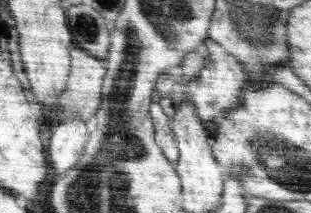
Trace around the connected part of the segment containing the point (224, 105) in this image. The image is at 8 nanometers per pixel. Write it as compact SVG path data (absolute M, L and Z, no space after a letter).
M212 39L202 43L211 52L211 58L200 71L195 81L188 81L185 85L185 93L191 96L185 96L198 111L199 117L204 122L213 123L216 117L221 117L231 109L237 107L242 99L244 85L249 81L249 74L241 65L236 57L233 57L223 49L216 41Z

